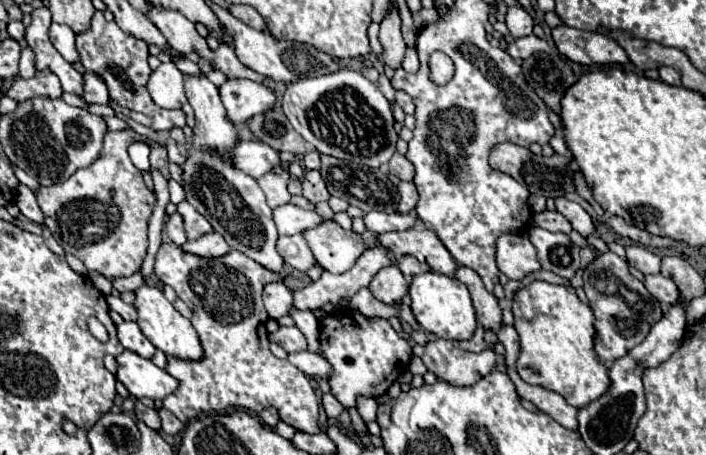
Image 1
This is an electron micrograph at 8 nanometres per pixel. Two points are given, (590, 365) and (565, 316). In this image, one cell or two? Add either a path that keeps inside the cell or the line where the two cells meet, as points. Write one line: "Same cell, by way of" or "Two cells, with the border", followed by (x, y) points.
Same cell, by way of (587, 365), (565, 344)

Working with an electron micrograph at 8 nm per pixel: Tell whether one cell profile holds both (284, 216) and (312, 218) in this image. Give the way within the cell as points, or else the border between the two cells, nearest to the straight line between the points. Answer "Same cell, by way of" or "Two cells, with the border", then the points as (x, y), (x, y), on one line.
Same cell, by way of (298, 224)

